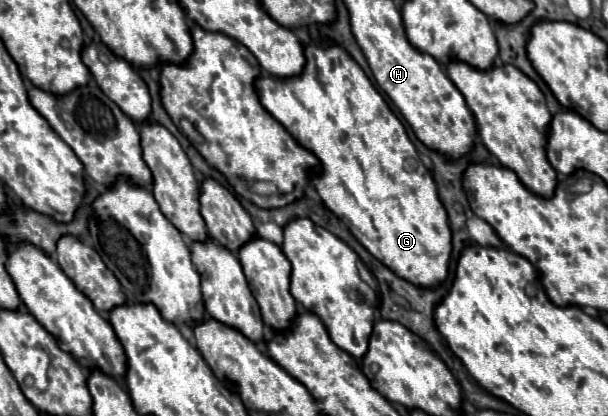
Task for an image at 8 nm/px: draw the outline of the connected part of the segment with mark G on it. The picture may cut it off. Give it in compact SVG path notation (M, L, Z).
M316 43L306 45L306 69L292 79L260 77L256 81L262 105L282 127L322 163L322 173L314 177L312 185L326 203L326 207L346 223L350 233L364 245L372 257L392 267L400 279L416 283L416 287L438 287L448 279L452 255L452 231L448 215L438 197L432 175L422 165L416 147L406 135L404 125L390 111L384 97L374 89L356 61L338 45L326 49Z

